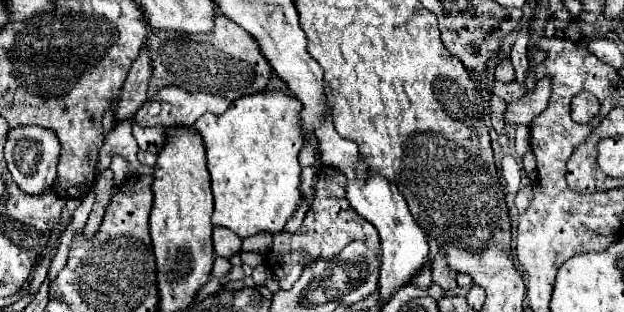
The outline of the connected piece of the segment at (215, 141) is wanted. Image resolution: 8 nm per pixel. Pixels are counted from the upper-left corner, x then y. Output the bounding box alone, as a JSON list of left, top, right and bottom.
[194,90,304,238]

